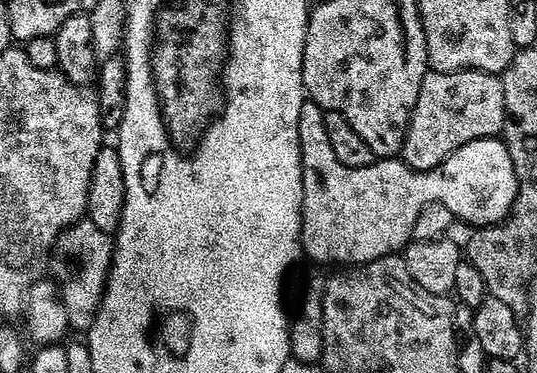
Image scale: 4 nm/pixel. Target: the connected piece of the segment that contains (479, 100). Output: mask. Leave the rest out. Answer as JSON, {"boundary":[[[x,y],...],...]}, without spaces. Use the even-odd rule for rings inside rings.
{"boundary":[[[466,68],[462,72],[427,71],[424,82],[420,82],[420,98],[416,98],[412,118],[408,122],[400,159],[408,167],[421,172],[432,170],[440,166],[440,162],[444,162],[456,150],[460,150],[460,146],[468,146],[468,142],[497,137],[504,126],[505,117],[504,86],[495,73],[478,72],[474,68]]]}

